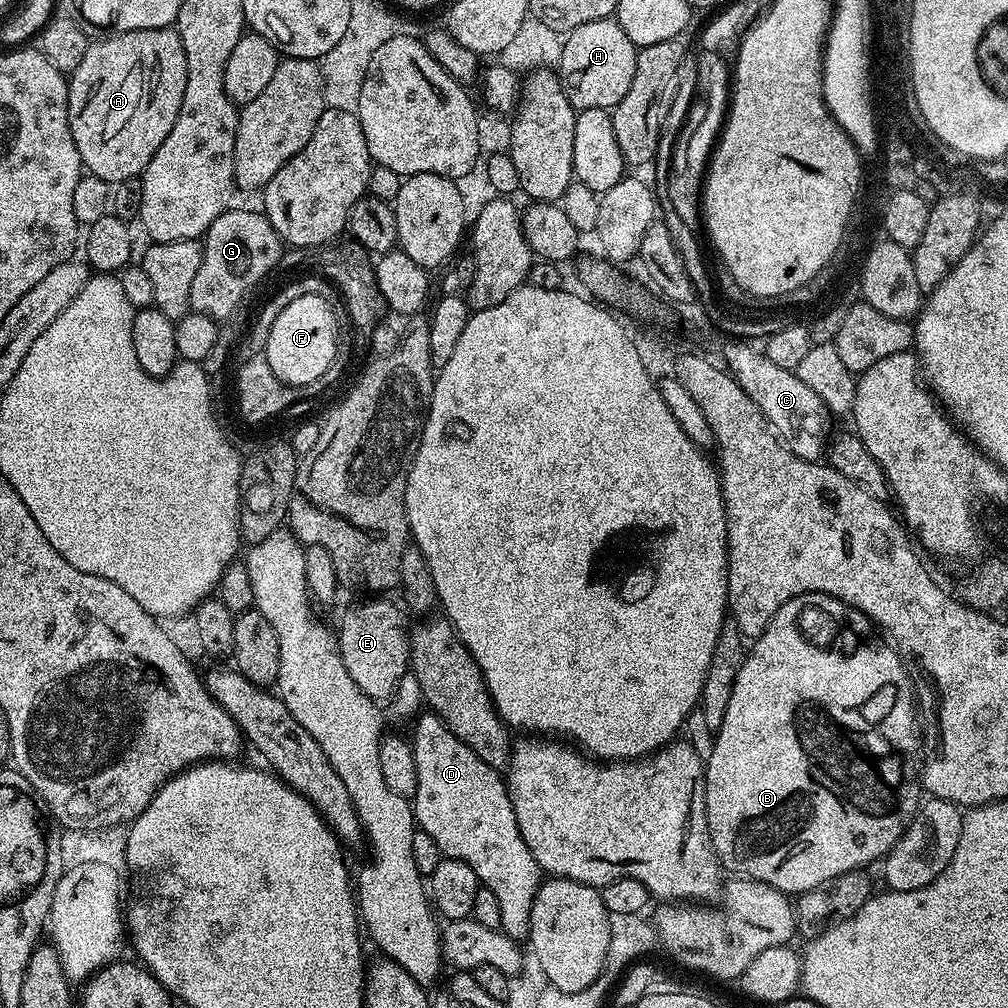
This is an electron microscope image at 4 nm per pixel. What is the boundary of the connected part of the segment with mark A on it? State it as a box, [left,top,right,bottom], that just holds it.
[67,26,186,186]

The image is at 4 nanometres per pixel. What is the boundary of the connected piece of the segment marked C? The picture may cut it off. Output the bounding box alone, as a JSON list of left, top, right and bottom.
[723,342,826,461]

